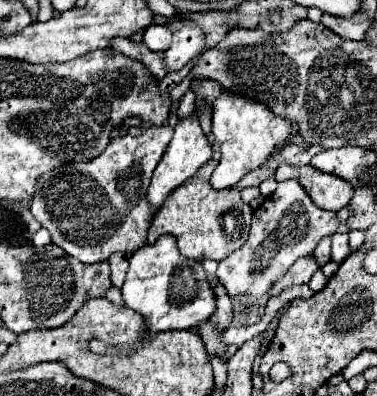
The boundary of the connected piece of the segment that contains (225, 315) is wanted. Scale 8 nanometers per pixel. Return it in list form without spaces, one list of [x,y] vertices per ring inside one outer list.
[[[213,282],[213,284],[211,284],[211,288],[213,288],[215,298],[217,298],[217,308],[215,308],[215,312],[211,314],[211,320],[217,324],[217,328],[225,330],[225,328],[231,324],[231,320],[233,320],[231,298],[227,296],[225,288],[223,288],[219,282]]]

